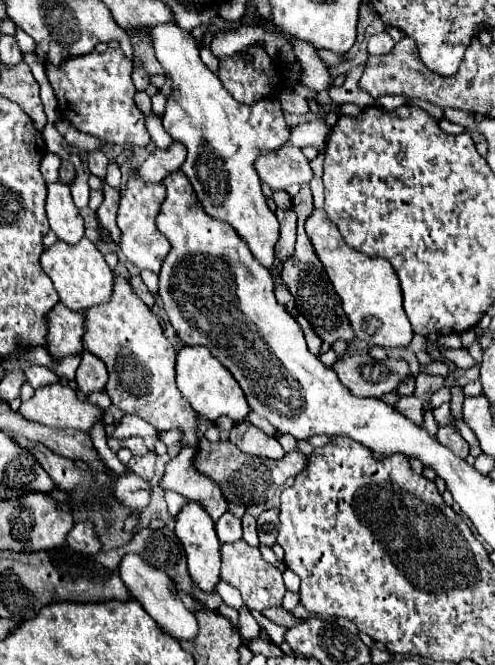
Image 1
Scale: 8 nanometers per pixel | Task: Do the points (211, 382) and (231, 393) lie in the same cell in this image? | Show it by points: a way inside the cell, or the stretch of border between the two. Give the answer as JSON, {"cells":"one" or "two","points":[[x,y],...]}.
{"cells":"one","points":[[222,389]]}

